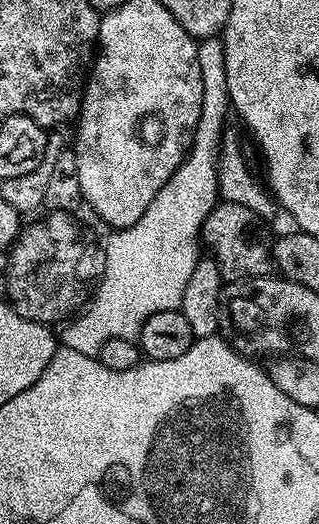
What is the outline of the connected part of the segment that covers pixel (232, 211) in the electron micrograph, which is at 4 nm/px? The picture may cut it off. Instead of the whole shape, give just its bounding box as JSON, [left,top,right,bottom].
[202,201,273,283]

